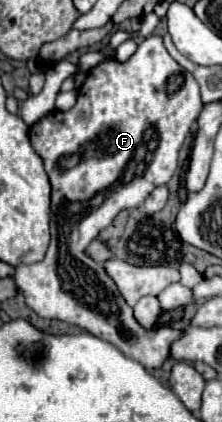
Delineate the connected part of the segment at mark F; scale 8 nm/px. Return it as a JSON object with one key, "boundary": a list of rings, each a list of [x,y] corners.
{"boundary":[[[148,36],[138,44],[130,60],[118,62],[110,58],[88,70],[86,80],[78,90],[74,108],[70,108],[68,112],[54,110],[30,126],[32,148],[42,156],[52,184],[52,242],[42,262],[16,268],[16,288],[24,294],[26,304],[38,316],[76,324],[90,334],[110,342],[128,358],[134,358],[148,370],[162,366],[162,362],[168,358],[170,344],[174,342],[174,338],[178,338],[180,330],[168,326],[146,330],[138,326],[132,316],[132,308],[124,302],[114,280],[106,274],[106,268],[102,264],[94,262],[86,254],[86,248],[106,226],[110,226],[120,210],[138,208],[156,186],[166,184],[172,178],[178,164],[180,146],[200,110],[200,86],[194,76],[166,52],[160,36]]]}

